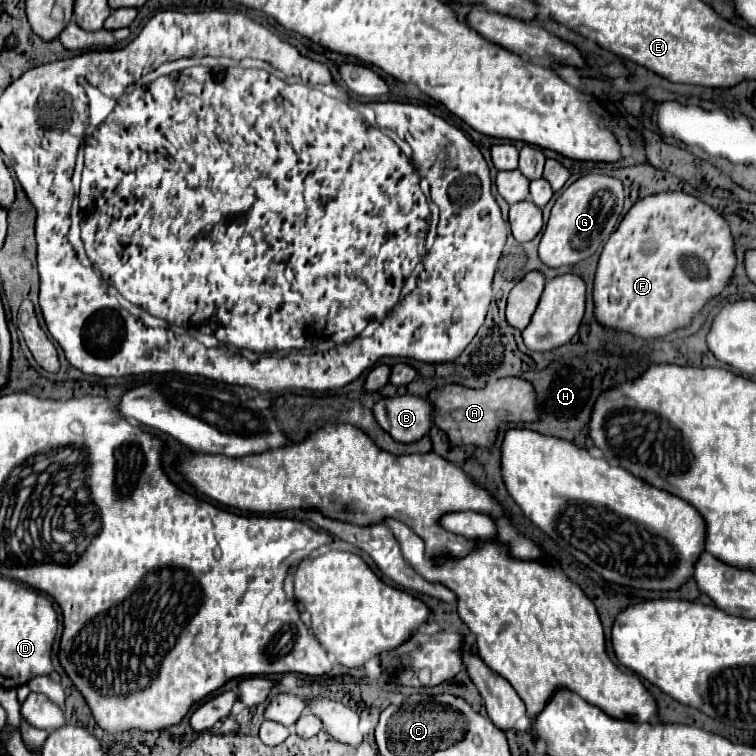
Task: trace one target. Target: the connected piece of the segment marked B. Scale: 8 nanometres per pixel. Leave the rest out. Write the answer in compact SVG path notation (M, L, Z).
M418 396L382 398L372 406L376 422L398 442L416 442L430 430L430 402Z

